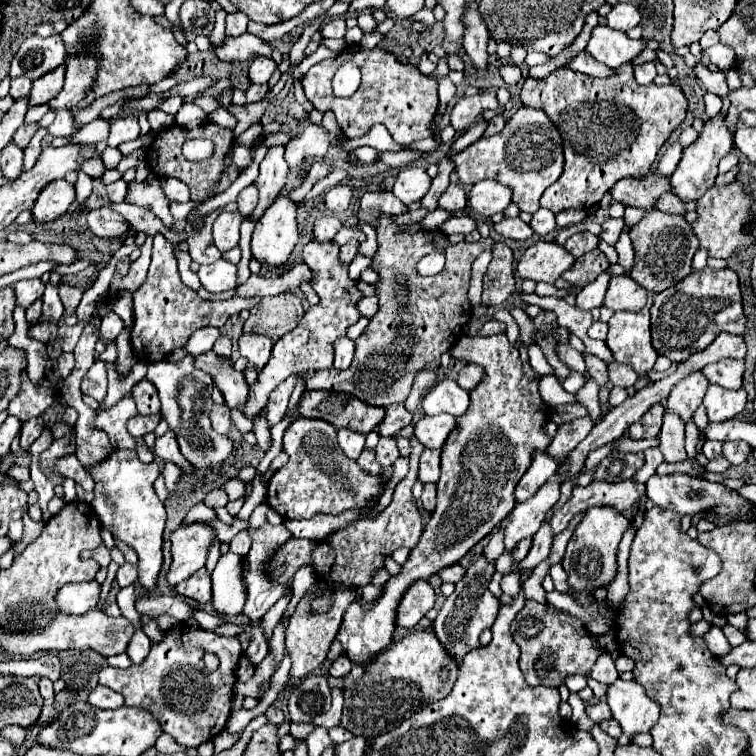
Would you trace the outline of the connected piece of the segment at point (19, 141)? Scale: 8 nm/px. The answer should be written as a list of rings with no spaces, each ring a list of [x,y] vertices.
[[[24,123],[24,125],[14,133],[14,137],[12,137],[14,143],[16,143],[18,147],[22,147],[22,149],[26,149],[26,145],[30,143],[30,139],[32,139],[34,133],[38,131],[38,129],[28,129],[28,125],[30,125],[30,123]]]

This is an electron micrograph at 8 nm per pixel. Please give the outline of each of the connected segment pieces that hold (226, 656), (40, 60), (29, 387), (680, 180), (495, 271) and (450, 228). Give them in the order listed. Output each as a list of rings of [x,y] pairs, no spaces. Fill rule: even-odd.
[[[180,623],[180,625],[164,631],[164,641],[152,645],[150,655],[144,659],[144,663],[130,665],[128,669],[104,667],[100,671],[100,685],[106,685],[106,687],[122,693],[126,697],[128,707],[136,707],[136,709],[144,709],[144,711],[152,713],[158,719],[162,731],[170,733],[176,743],[180,743],[184,747],[198,747],[200,743],[210,741],[214,735],[218,735],[230,717],[230,711],[232,711],[230,699],[234,697],[234,683],[236,683],[234,669],[238,665],[240,653],[242,653],[242,647],[240,647],[238,637],[224,637],[214,631],[204,631],[200,627]],[[206,651],[212,651],[220,657],[218,673],[208,673],[204,669],[202,657]]]
[[[30,35],[18,49],[18,53],[12,59],[10,77],[26,75],[32,81],[46,75],[54,67],[62,65],[66,59],[64,53],[64,41],[60,41],[60,35],[52,35],[48,39],[42,39],[38,35]]]
[[[24,369],[24,373],[20,373],[20,393],[10,401],[6,411],[8,415],[14,415],[24,423],[34,417],[40,417],[56,401],[56,397],[58,393],[48,377],[44,377],[36,385],[30,381],[28,371]]]
[[[716,115],[714,119],[710,119],[704,129],[702,129],[702,135],[696,143],[692,143],[690,147],[684,149],[684,157],[678,165],[678,169],[672,173],[670,181],[672,181],[672,187],[674,187],[674,193],[684,201],[694,201],[698,199],[702,193],[706,193],[706,189],[710,189],[714,185],[714,179],[718,175],[718,161],[728,155],[732,147],[732,135],[726,131],[724,127],[724,115]]]
[[[494,243],[492,261],[482,281],[484,283],[484,291],[482,291],[484,305],[494,305],[494,307],[502,305],[516,291],[512,263],[514,263],[512,249],[506,243]]]
[[[454,217],[454,219],[448,219],[442,227],[440,227],[444,233],[452,235],[452,233],[462,233],[462,235],[468,235],[470,231],[476,229],[476,223],[472,217]]]

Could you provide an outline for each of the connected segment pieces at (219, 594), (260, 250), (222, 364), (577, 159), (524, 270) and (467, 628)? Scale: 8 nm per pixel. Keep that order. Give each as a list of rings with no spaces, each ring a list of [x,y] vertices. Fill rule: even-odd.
[[[224,553],[212,573],[212,605],[218,613],[238,615],[246,601],[242,581],[242,557]]]
[[[280,195],[256,223],[252,233],[252,255],[260,263],[282,265],[288,261],[296,243],[296,203],[290,197]]]
[[[208,351],[204,355],[198,355],[194,361],[196,369],[202,369],[212,375],[218,389],[224,393],[226,405],[230,409],[238,409],[248,401],[248,383],[244,379],[244,373],[234,371],[230,365],[230,359],[218,357],[214,351]]]
[[[622,65],[614,69],[614,75],[600,79],[600,77],[590,77],[584,73],[570,71],[566,67],[560,67],[552,71],[544,79],[526,79],[520,99],[526,107],[540,109],[544,111],[550,121],[556,125],[562,137],[564,145],[564,171],[560,179],[550,185],[544,191],[544,197],[540,199],[540,205],[560,213],[564,209],[590,209],[596,203],[600,203],[602,195],[612,189],[612,185],[622,179],[622,177],[642,177],[650,171],[652,163],[656,161],[662,145],[670,137],[672,131],[680,127],[680,123],[686,117],[688,103],[684,93],[680,91],[678,85],[638,85],[634,79],[634,65]]]
[[[540,241],[524,251],[516,269],[522,279],[554,283],[564,271],[574,265],[574,261],[576,259],[572,253],[568,253],[562,245]]]
[[[480,555],[478,561],[468,567],[466,577],[456,583],[456,591],[446,599],[444,607],[440,609],[440,613],[438,613],[438,617],[434,621],[436,637],[448,649],[448,653],[452,657],[456,657],[458,661],[462,661],[462,657],[470,649],[480,647],[480,641],[478,641],[480,633],[496,621],[500,601],[488,591],[488,583],[490,583],[494,573],[496,573],[496,563],[494,561],[488,563],[488,559],[484,555]]]

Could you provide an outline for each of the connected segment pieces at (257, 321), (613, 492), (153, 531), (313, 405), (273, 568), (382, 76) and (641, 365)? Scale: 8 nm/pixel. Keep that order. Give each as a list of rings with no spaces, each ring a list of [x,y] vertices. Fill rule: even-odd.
[[[286,291],[276,297],[264,297],[250,309],[242,333],[260,333],[278,341],[284,333],[292,331],[304,315],[302,297],[296,291]]]
[[[626,479],[620,483],[594,481],[590,487],[576,487],[572,491],[570,501],[554,513],[550,521],[552,535],[562,533],[568,527],[570,519],[584,509],[608,505],[620,513],[626,513],[626,511],[634,511],[644,497],[646,497],[644,483],[638,483],[634,479]]]
[[[114,449],[100,463],[88,465],[86,471],[96,481],[92,509],[114,539],[128,543],[138,553],[138,583],[144,591],[154,593],[162,571],[162,535],[166,525],[166,509],[154,491],[154,481],[160,475],[156,463],[142,463],[136,451]]]
[[[310,391],[304,393],[300,403],[302,417],[316,417],[332,423],[336,429],[352,429],[368,435],[380,427],[380,419],[384,419],[384,409],[366,405],[364,401],[348,395],[348,393],[332,393],[332,391]]]
[[[414,435],[409,442],[412,447],[410,471],[396,485],[392,503],[378,517],[374,517],[374,519],[364,517],[344,529],[338,529],[334,535],[324,539],[320,545],[312,545],[308,539],[292,539],[286,545],[282,545],[270,563],[270,573],[272,573],[272,577],[276,577],[278,583],[290,581],[304,563],[312,563],[318,579],[324,583],[364,587],[370,581],[374,569],[384,565],[384,555],[392,555],[392,551],[398,547],[414,547],[418,543],[418,539],[422,535],[422,519],[420,519],[416,501],[412,497],[412,485],[418,479],[419,458],[424,446]]]
[[[374,47],[372,51],[354,53],[354,61],[362,71],[362,85],[348,99],[336,97],[332,93],[332,77],[338,71],[338,67],[330,67],[330,61],[322,61],[320,65],[316,65],[318,69],[314,67],[314,71],[308,71],[302,79],[306,97],[318,111],[334,111],[336,121],[346,139],[364,137],[374,123],[388,123],[392,139],[402,147],[408,147],[432,135],[428,123],[434,119],[438,111],[438,83],[434,79],[422,75],[420,69],[412,63],[400,63],[394,53],[388,53],[380,47]]]
[[[648,293],[644,309],[638,313],[616,311],[608,321],[608,347],[614,353],[618,363],[630,365],[638,375],[644,375],[652,369],[658,353],[652,347],[650,339],[650,307],[654,295]]]

